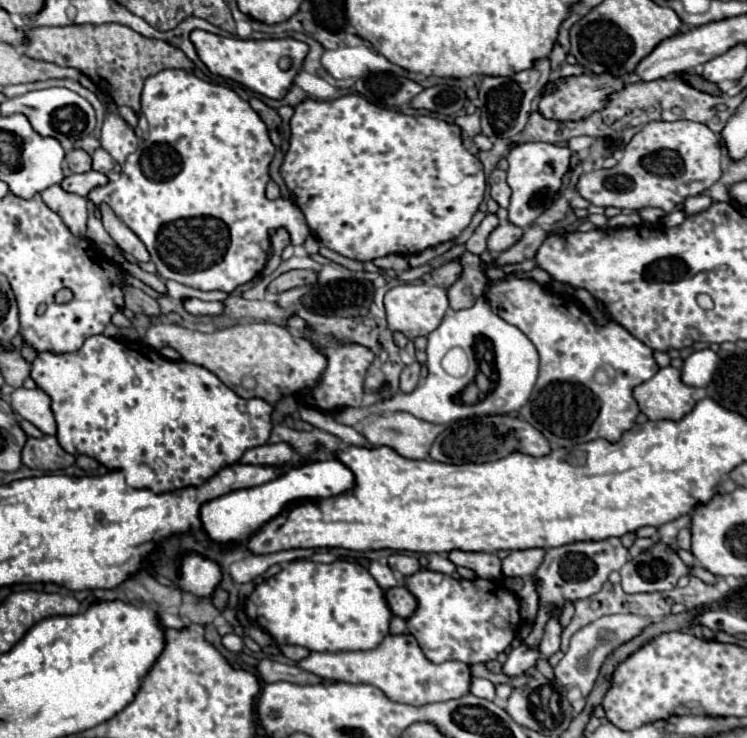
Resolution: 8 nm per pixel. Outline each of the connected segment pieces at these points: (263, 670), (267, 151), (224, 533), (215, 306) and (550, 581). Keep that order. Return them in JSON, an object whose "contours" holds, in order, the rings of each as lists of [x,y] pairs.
{"contours":[[[[260,660],[256,664],[256,672],[262,682],[278,682],[278,680],[288,680],[296,684],[310,684],[310,682],[322,682],[318,676],[308,674],[306,670],[290,664],[280,664],[274,660]]],[[[162,70],[144,82],[142,114],[150,130],[138,152],[130,154],[116,182],[88,194],[94,206],[108,204],[114,214],[146,244],[152,262],[168,280],[198,290],[232,292],[258,276],[270,258],[270,230],[286,226],[291,244],[302,245],[311,230],[294,202],[268,200],[264,190],[274,156],[268,128],[258,112],[232,88],[204,82],[186,70]]],[[[324,454],[324,458],[314,458],[312,462],[304,462],[300,466],[292,466],[286,470],[282,476],[276,480],[270,480],[262,486],[254,488],[244,488],[244,490],[234,490],[230,494],[224,494],[216,500],[210,500],[202,506],[200,518],[202,526],[208,534],[210,540],[216,544],[232,542],[232,544],[242,544],[250,534],[254,534],[264,522],[272,520],[276,514],[280,514],[288,504],[310,498],[330,498],[336,494],[342,494],[354,486],[354,474],[332,454]]],[[[186,298],[184,310],[192,316],[218,316],[224,312],[224,302],[204,302],[198,298]]],[[[606,538],[606,540],[588,540],[588,542],[572,542],[566,546],[550,548],[544,556],[542,566],[536,570],[536,588],[540,594],[540,612],[534,622],[534,630],[530,636],[524,640],[524,644],[532,650],[540,644],[544,622],[550,618],[550,606],[558,604],[564,606],[564,600],[578,600],[578,598],[588,598],[600,590],[600,586],[608,580],[612,570],[620,570],[626,560],[630,558],[628,550],[622,546],[620,538]]]]}

